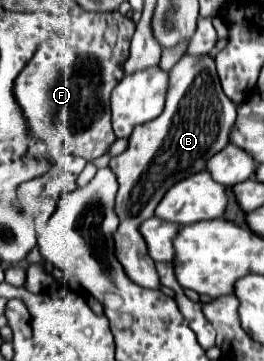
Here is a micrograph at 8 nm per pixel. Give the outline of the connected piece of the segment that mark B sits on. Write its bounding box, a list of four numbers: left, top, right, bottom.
[109,54,237,290]

